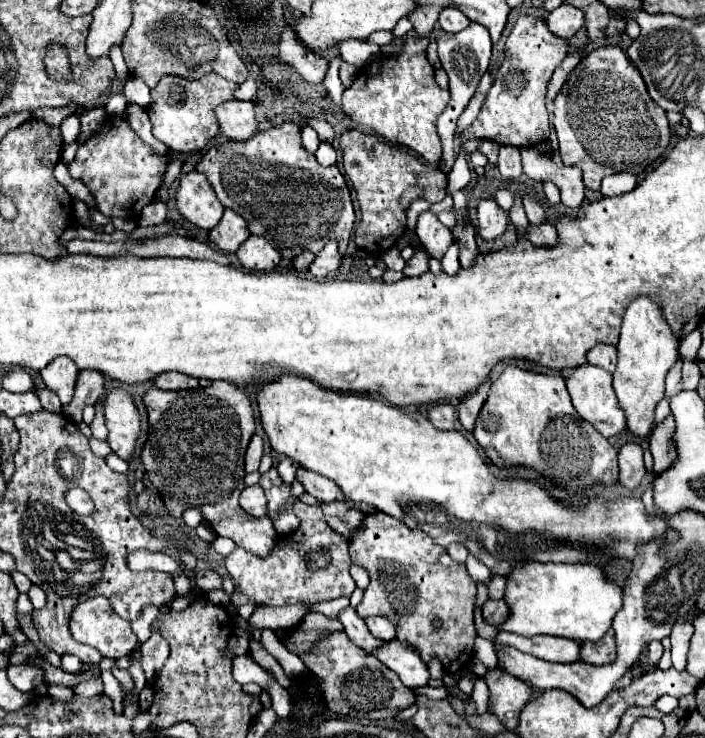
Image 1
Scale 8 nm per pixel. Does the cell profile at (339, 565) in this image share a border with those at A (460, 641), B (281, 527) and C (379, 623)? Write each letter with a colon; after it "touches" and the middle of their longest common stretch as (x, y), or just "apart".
A: touches (348, 551)
B: touches (296, 527)
C: apart

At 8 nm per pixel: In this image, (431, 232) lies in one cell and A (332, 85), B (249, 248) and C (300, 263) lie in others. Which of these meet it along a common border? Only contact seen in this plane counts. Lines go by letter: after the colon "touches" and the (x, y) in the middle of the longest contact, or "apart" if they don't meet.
A: apart
B: apart
C: apart

